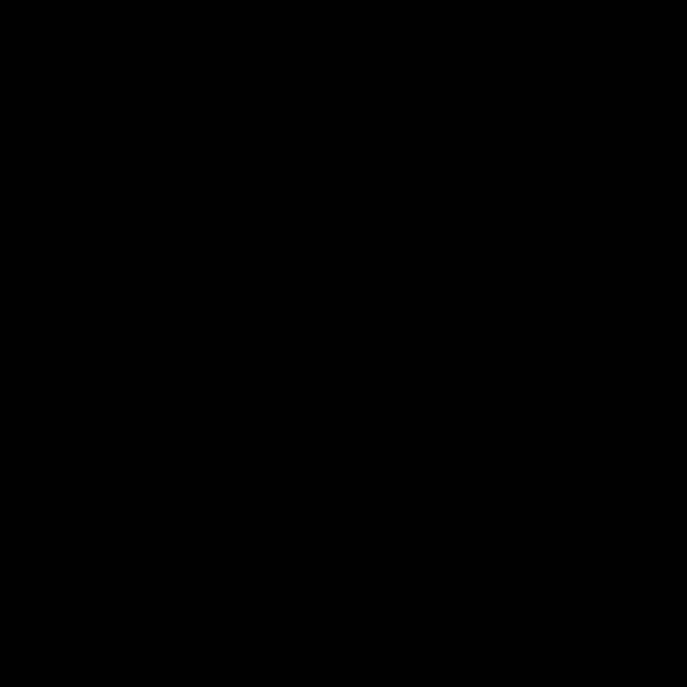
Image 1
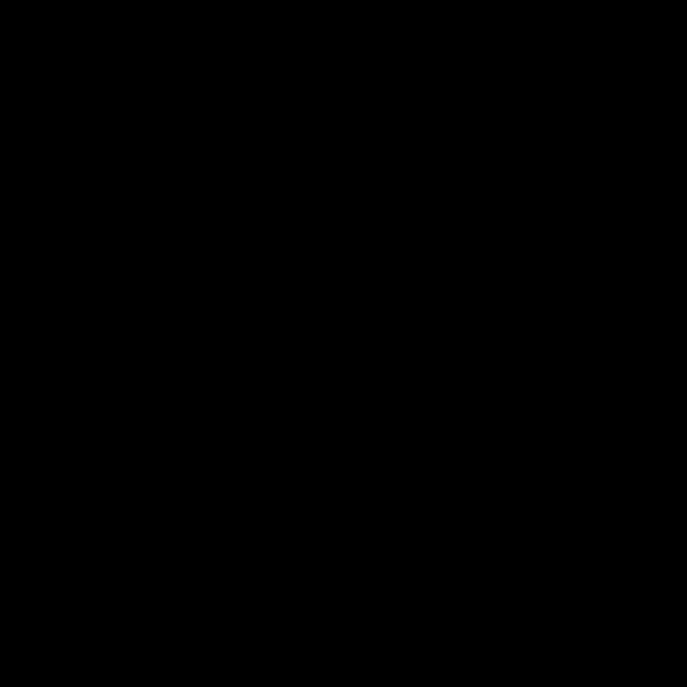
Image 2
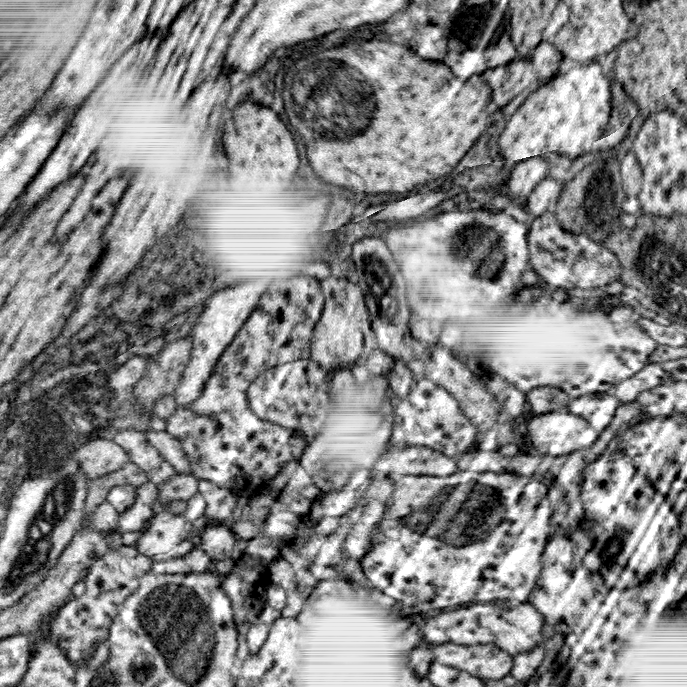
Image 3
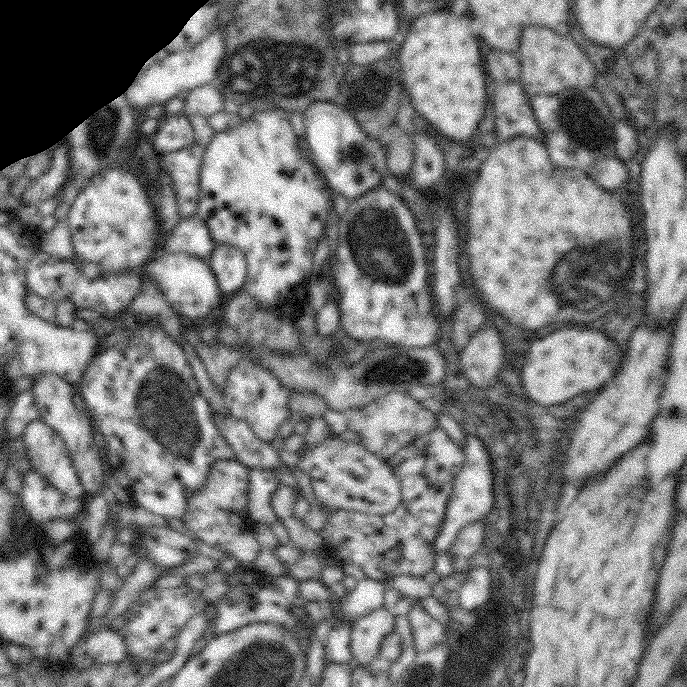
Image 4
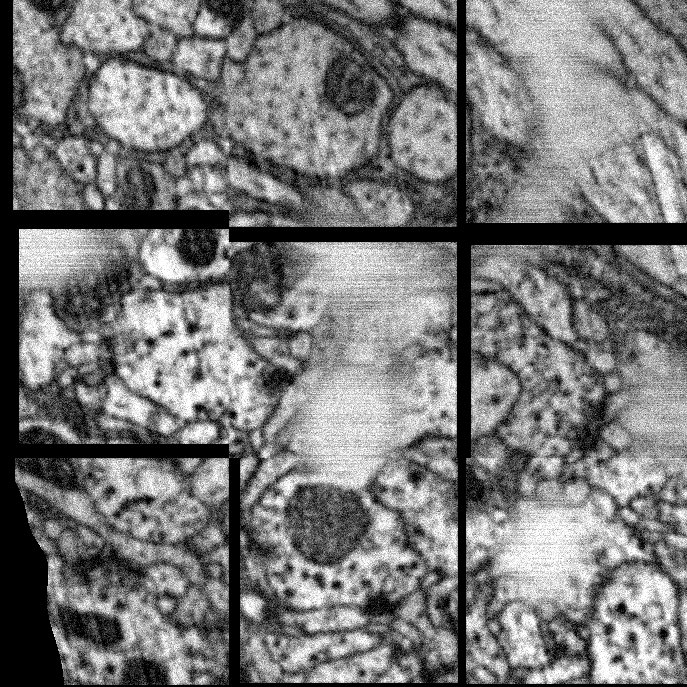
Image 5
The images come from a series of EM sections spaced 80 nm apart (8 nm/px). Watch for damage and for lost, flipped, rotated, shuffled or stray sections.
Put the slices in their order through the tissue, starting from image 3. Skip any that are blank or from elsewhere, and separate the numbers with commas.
3, 4, 5

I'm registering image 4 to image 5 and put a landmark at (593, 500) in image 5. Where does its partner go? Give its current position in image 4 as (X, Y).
(323, 606)

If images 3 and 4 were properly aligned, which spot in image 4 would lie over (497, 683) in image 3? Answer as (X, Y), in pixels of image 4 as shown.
(22, 447)

